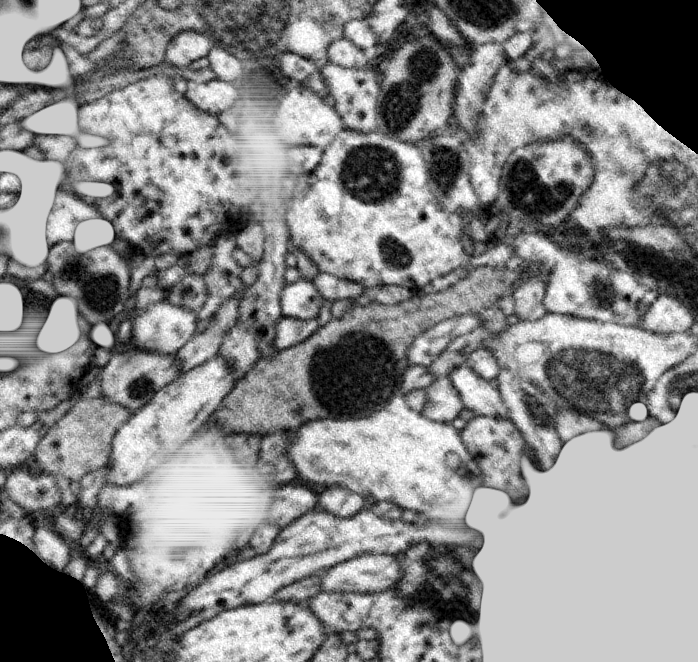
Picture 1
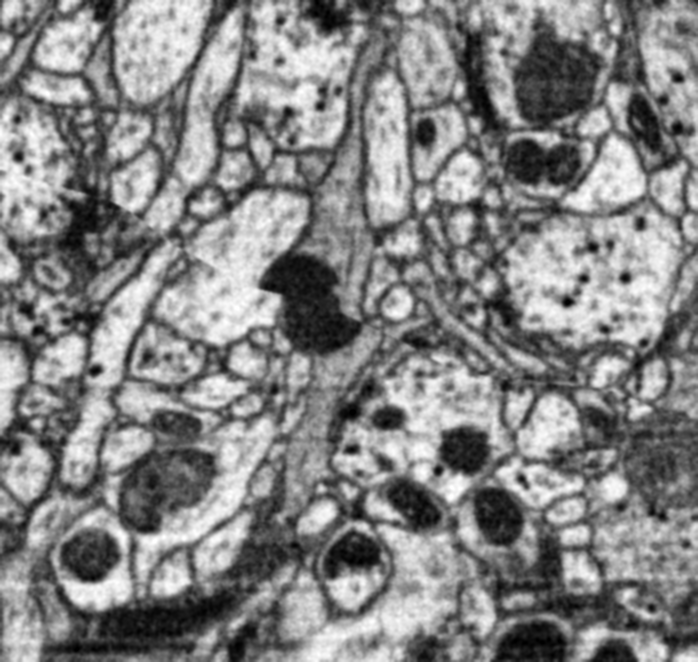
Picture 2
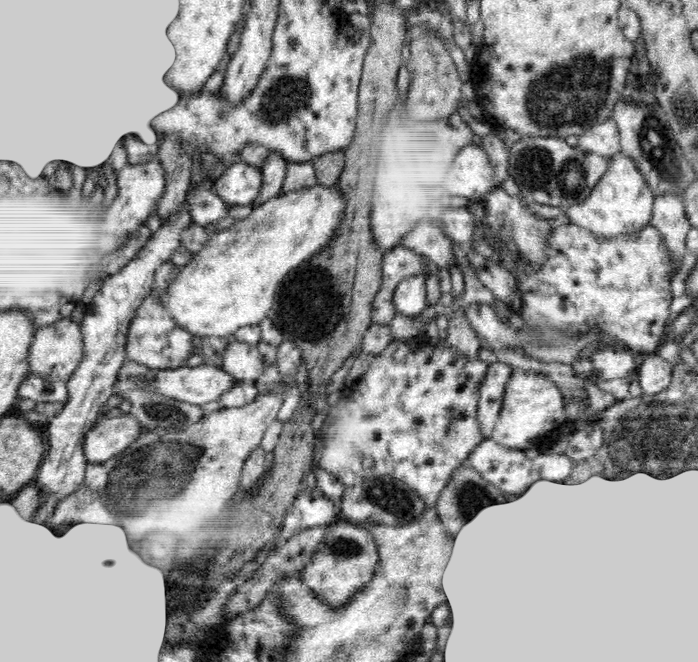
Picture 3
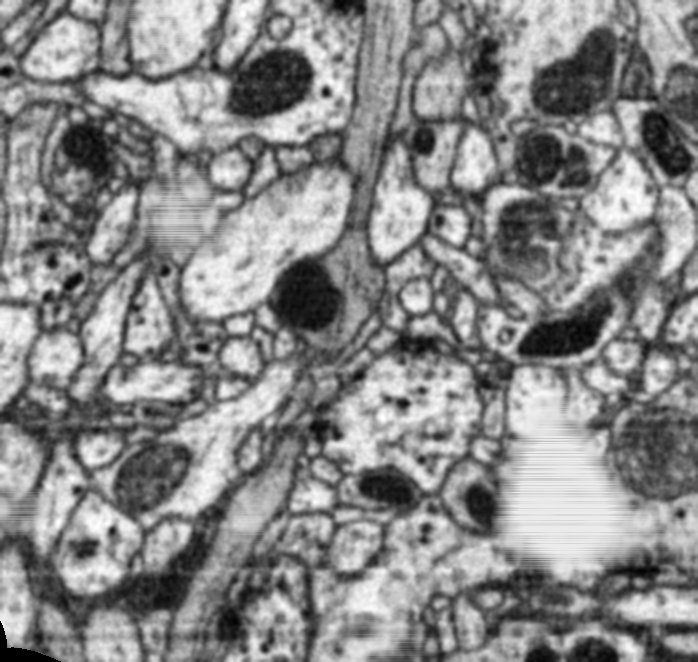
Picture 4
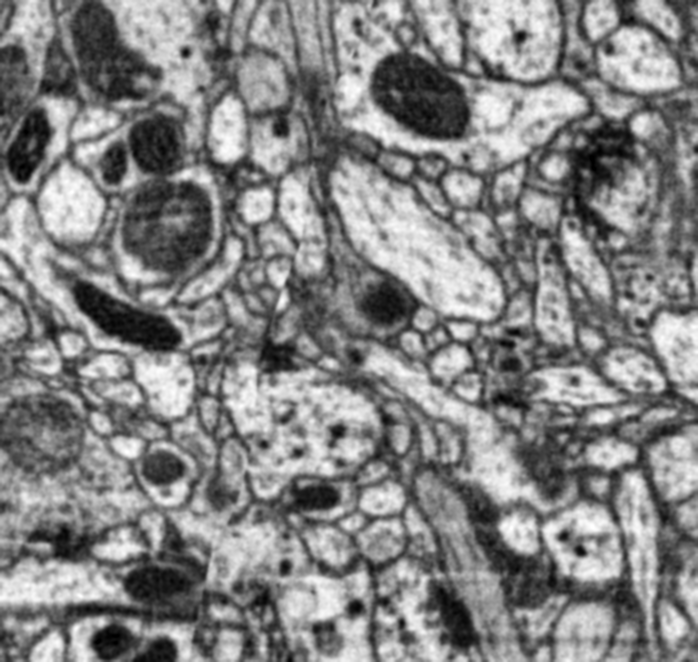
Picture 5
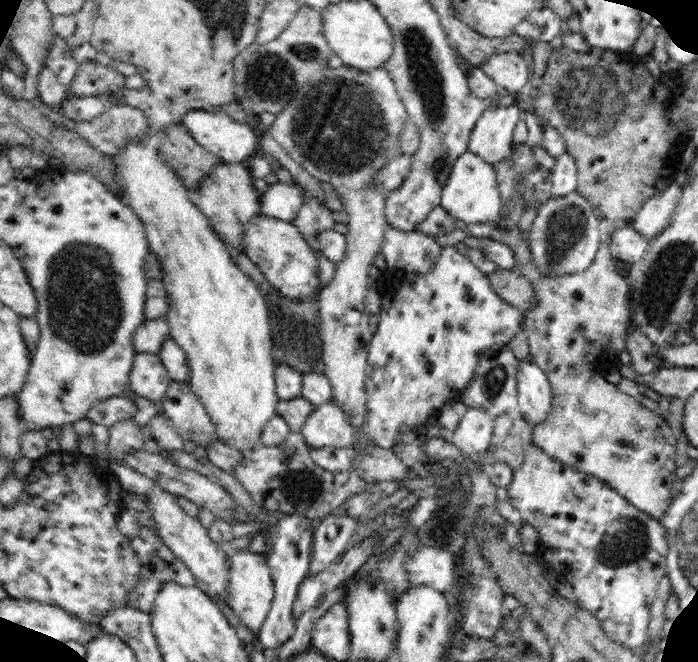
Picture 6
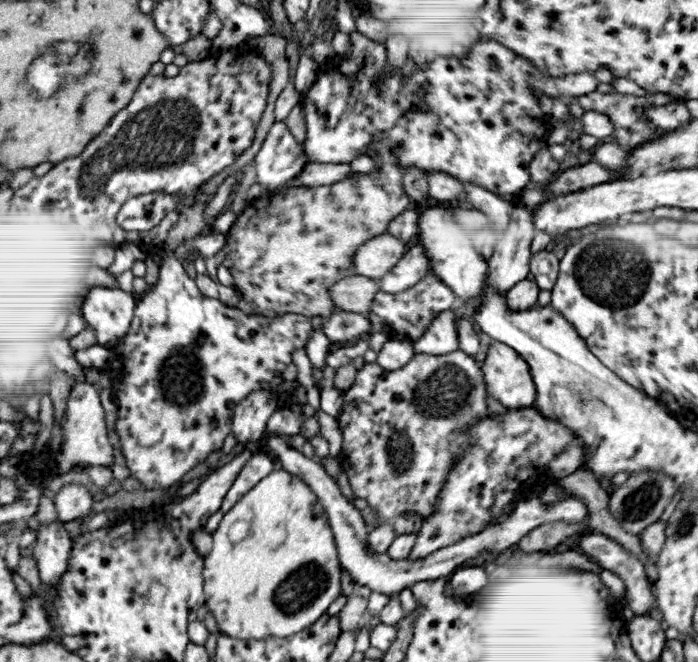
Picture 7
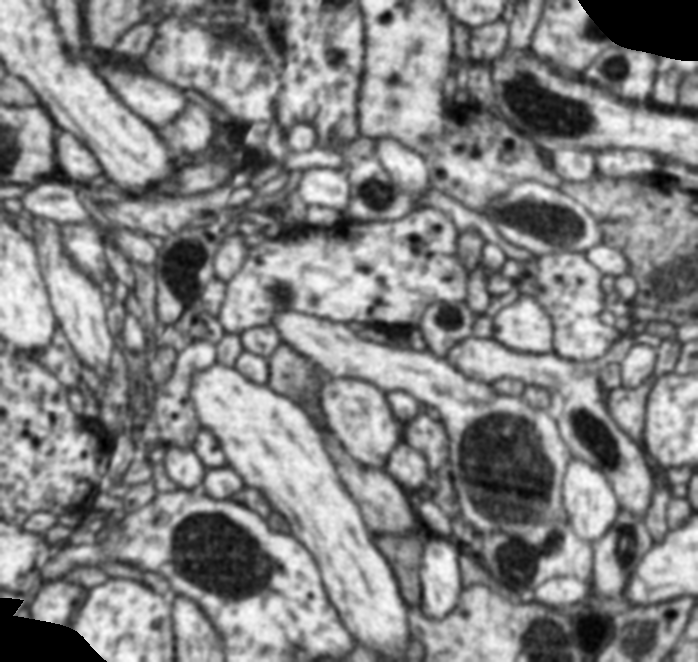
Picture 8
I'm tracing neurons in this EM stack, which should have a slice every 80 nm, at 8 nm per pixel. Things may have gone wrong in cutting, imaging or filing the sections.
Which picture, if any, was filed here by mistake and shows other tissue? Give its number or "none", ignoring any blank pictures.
7

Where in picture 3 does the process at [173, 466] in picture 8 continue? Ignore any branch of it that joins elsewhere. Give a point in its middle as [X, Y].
[240, 184]

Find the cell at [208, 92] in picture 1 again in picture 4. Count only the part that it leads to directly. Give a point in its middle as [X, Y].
[623, 357]

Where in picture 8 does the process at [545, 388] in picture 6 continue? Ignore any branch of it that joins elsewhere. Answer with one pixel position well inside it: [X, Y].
[408, 169]

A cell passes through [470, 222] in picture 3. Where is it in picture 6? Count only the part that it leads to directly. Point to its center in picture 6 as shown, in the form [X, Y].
[283, 200]

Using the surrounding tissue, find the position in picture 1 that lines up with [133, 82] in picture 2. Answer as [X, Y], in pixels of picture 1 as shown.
[293, 645]

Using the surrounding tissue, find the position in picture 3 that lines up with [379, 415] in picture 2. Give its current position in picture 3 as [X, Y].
[364, 414]

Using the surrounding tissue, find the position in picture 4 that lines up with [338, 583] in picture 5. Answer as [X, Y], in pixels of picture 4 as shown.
[355, 571]

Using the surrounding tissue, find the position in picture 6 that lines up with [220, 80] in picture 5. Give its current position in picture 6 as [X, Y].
[194, 110]

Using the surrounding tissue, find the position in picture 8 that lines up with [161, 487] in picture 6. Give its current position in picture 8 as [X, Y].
[123, 394]

